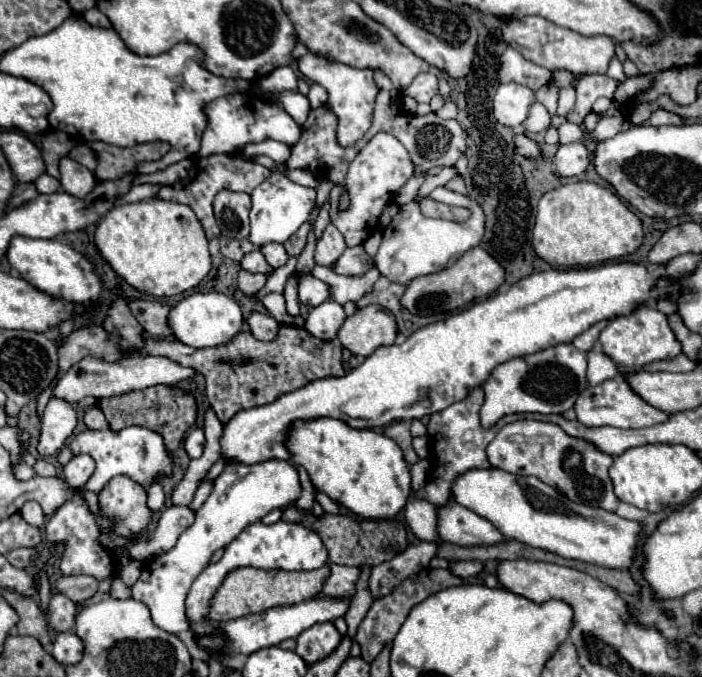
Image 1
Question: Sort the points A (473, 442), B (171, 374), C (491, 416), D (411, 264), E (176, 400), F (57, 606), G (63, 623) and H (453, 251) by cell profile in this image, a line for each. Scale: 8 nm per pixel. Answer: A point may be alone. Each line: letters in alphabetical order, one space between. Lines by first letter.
A
B
C
D H
E
F G

